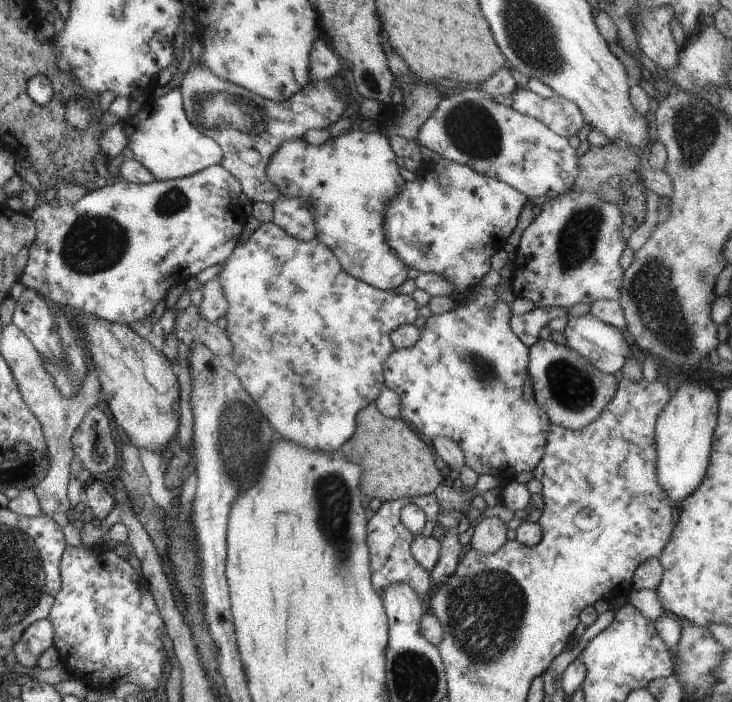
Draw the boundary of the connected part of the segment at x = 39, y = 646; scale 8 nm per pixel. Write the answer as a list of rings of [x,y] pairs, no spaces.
[[[46,617],[30,623],[13,645],[17,663],[33,667],[38,656],[53,643],[53,626]]]

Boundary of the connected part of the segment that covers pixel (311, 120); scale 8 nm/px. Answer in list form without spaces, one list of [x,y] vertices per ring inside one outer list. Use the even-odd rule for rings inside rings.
[[[198,62],[196,66],[192,64],[189,66],[178,88],[181,90],[182,106],[189,123],[200,134],[210,137],[214,142],[217,142],[217,145],[222,149],[220,166],[223,166],[225,170],[239,182],[242,193],[253,203],[256,201],[273,203],[277,199],[277,196],[280,196],[279,190],[271,183],[265,171],[270,159],[272,159],[272,155],[279,146],[282,146],[285,142],[291,141],[292,139],[303,140],[303,135],[307,130],[327,130],[329,125],[336,122],[342,116],[355,115],[358,101],[355,95],[351,98],[339,97],[324,79],[323,81],[307,83],[284,102],[272,102],[249,93],[242,87],[237,87],[225,80],[217,79],[213,74],[210,74],[200,62]],[[244,148],[252,148],[259,152],[261,162],[255,166],[249,166],[243,163],[239,159],[239,150]]]

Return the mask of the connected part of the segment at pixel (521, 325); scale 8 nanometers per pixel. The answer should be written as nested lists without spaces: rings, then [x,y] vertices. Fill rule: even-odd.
[[[535,307],[530,312],[513,315],[509,322],[509,329],[515,337],[525,346],[532,346],[538,340],[538,333],[552,319],[562,318],[567,315],[563,307],[550,307],[549,309]]]

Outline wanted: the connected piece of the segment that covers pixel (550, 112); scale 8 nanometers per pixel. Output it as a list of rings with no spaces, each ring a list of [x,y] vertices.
[[[517,86],[511,94],[511,100],[512,110],[535,118],[554,134],[567,139],[586,124],[577,104],[560,95],[541,98],[530,92],[527,86]]]

